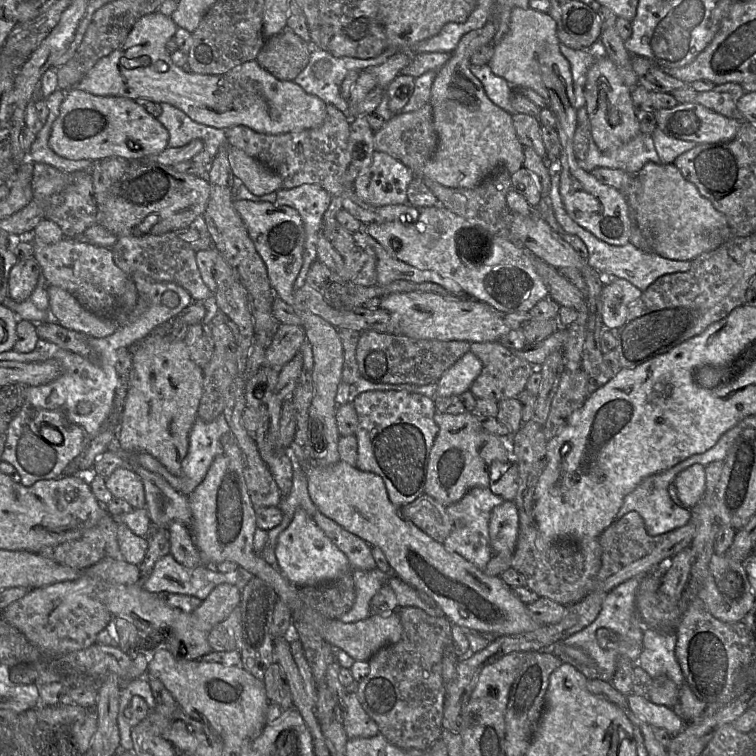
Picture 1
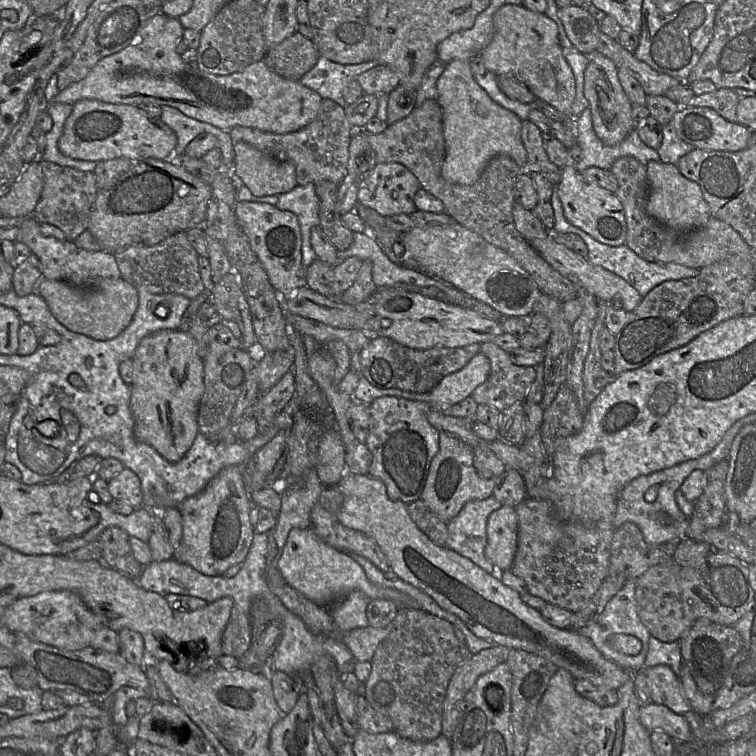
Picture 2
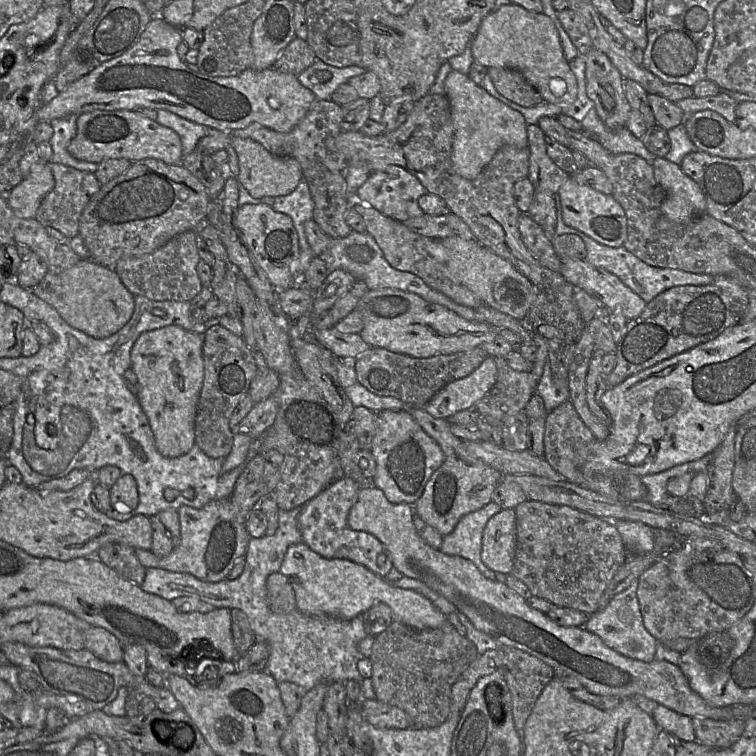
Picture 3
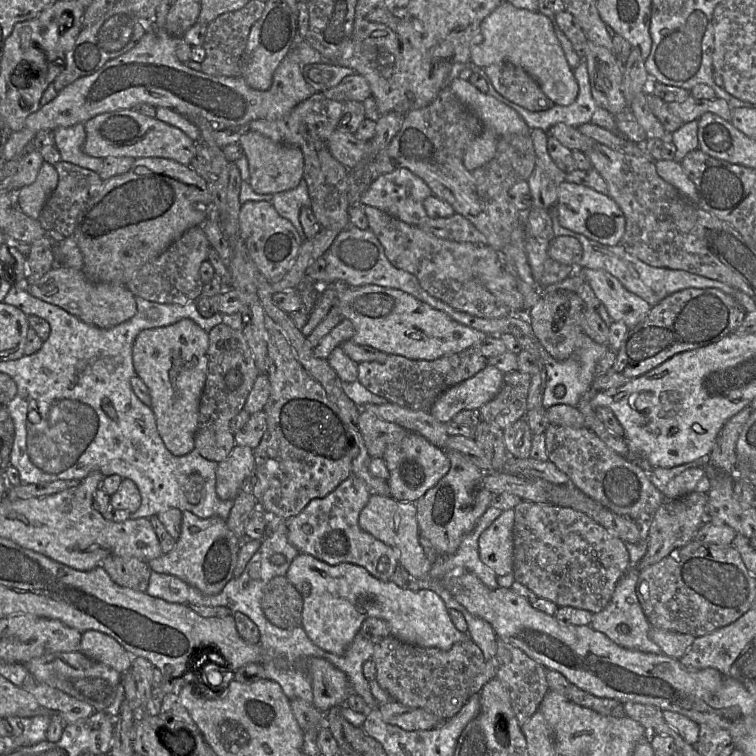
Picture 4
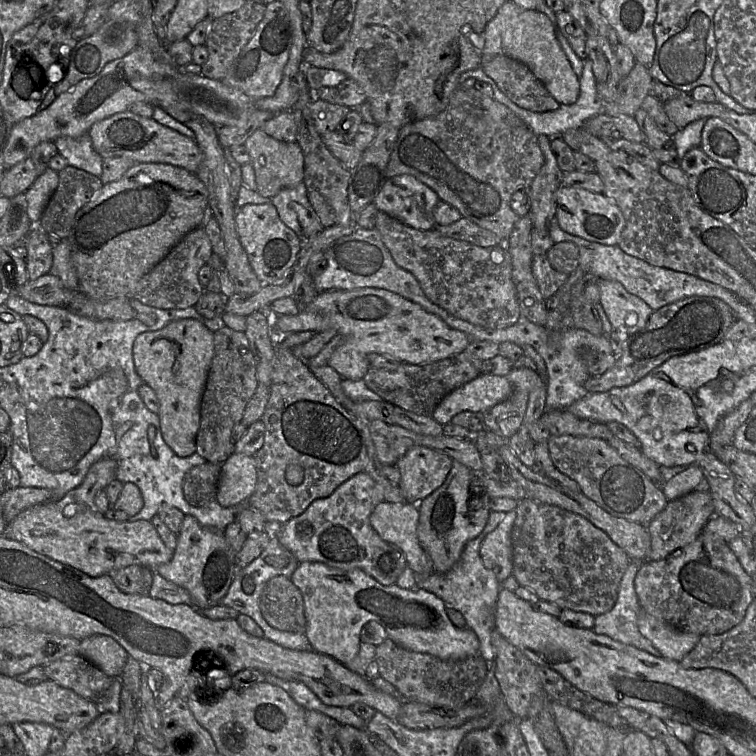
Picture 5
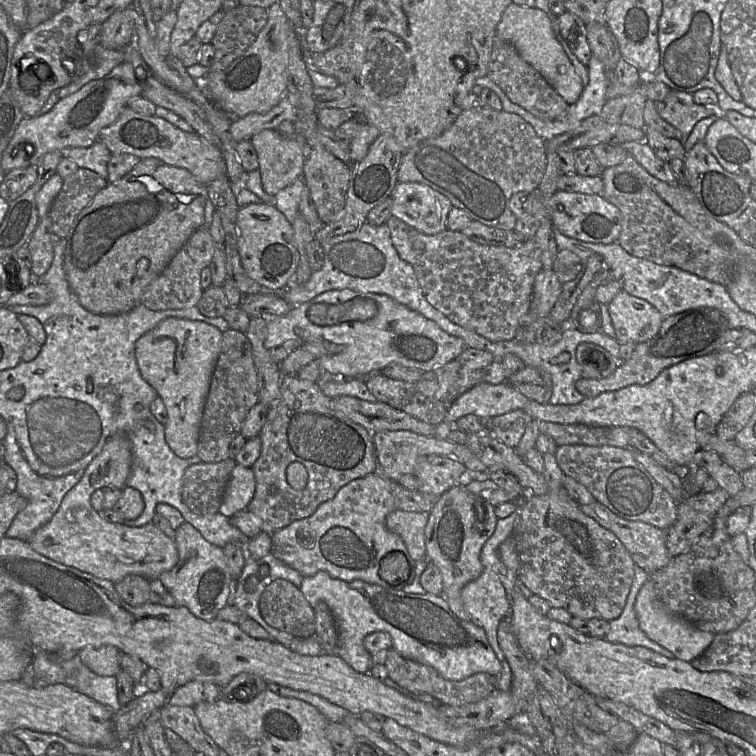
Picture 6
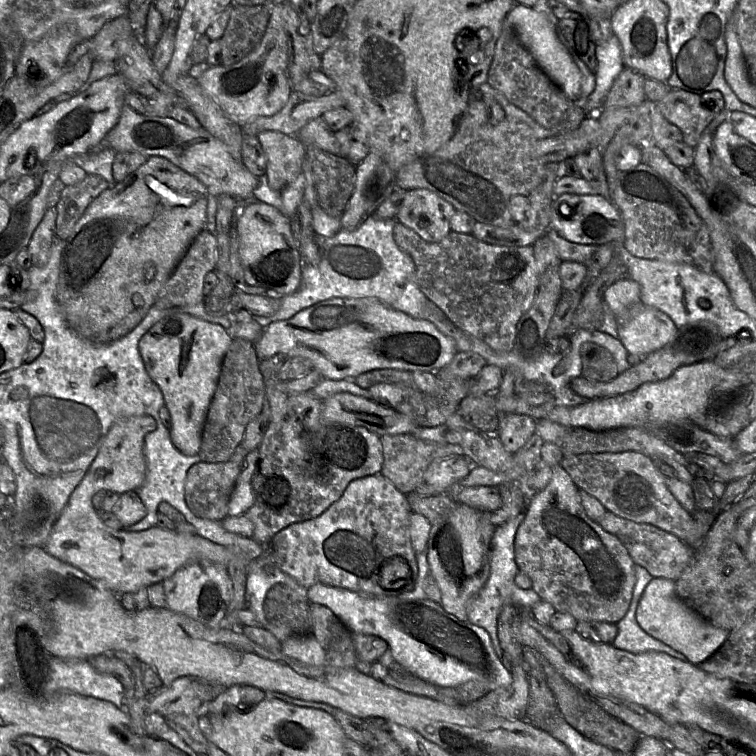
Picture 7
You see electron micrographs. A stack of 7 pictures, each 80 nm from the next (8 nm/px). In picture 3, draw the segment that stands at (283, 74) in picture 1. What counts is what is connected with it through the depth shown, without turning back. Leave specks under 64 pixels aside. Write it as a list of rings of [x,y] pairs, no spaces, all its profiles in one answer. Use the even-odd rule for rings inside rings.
[[[297,36],[284,48],[272,68],[299,75],[316,61],[317,57],[306,40]]]

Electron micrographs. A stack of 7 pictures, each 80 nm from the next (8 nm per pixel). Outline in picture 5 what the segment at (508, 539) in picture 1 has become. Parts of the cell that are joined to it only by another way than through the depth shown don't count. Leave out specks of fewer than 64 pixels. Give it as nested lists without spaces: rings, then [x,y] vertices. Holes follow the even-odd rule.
[[[516,511],[506,512],[501,523],[482,541],[480,555],[486,568],[492,570],[502,583],[513,575],[512,529]]]

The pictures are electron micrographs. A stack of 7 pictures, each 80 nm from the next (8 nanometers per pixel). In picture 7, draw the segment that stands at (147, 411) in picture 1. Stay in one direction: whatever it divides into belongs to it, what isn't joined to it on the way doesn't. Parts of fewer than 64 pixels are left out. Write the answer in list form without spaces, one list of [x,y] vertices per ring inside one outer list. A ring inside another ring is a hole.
[[[185,313],[165,316],[139,341],[139,352],[151,379],[159,386],[172,426],[170,437],[183,455],[197,455],[203,426],[215,393],[226,351],[232,342],[227,330]]]

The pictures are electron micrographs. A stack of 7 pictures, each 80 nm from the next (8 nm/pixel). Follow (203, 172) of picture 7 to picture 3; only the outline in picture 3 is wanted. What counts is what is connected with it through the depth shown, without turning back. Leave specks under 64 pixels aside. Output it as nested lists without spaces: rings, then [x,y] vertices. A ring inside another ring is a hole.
[[[94,110],[78,115],[77,132],[68,152],[78,160],[97,164],[111,158],[125,158],[131,162],[154,158],[168,164],[181,164],[184,157],[180,136],[173,129],[136,110]]]

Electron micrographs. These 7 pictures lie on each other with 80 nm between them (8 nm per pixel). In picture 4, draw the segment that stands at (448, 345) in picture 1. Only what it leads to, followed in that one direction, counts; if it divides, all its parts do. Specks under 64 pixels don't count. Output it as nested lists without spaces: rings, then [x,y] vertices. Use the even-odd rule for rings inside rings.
[[[469,348],[433,361],[410,360],[399,355],[389,355],[384,362],[358,363],[358,381],[368,391],[385,398],[389,403],[429,412],[443,392],[473,377],[486,367],[487,360],[476,348]]]

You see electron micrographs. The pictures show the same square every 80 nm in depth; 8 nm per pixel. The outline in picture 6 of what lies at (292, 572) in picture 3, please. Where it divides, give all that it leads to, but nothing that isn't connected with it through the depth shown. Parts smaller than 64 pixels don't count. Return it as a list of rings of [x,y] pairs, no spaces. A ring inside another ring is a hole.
[[[319,571],[313,576],[303,577],[299,589],[313,609],[319,602],[324,602],[328,606],[338,630],[337,656],[359,673],[369,674],[373,665],[371,654],[364,648],[363,640],[368,634],[379,631],[390,635],[392,648],[403,657],[433,667],[448,680],[459,681],[481,672],[495,677],[502,670],[501,662],[494,653],[485,630],[470,620],[464,621],[458,618],[450,610],[443,595],[409,594],[401,590],[386,589],[376,584],[369,584],[362,580],[346,582],[333,578],[324,571]]]

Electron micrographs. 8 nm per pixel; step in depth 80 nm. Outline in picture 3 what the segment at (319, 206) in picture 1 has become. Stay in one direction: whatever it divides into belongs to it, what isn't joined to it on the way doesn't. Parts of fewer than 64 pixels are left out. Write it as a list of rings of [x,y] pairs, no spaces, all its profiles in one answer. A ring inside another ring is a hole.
[[[304,180],[297,185],[293,192],[286,196],[253,198],[241,184],[239,184],[238,190],[239,205],[265,203],[276,212],[290,216],[298,234],[300,251],[310,249],[304,224],[306,221],[313,219],[314,202],[309,187]]]

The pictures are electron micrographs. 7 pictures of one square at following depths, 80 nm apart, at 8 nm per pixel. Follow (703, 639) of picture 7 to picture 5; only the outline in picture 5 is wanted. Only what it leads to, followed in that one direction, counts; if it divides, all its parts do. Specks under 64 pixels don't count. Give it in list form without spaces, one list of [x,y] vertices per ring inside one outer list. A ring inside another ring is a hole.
[[[641,611],[638,617],[640,633],[660,651],[661,657],[679,662],[699,642],[697,634],[684,632]]]

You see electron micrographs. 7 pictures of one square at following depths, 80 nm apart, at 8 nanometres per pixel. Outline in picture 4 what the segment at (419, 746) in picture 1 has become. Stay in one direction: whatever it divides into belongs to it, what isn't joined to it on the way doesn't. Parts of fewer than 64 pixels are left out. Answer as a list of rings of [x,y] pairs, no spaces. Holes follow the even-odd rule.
[[[392,635],[374,645],[372,661],[376,666],[375,680],[395,701],[429,711],[441,720],[450,719],[466,704],[475,678],[483,672],[486,663],[481,649],[471,638],[449,650],[441,650],[408,644]]]

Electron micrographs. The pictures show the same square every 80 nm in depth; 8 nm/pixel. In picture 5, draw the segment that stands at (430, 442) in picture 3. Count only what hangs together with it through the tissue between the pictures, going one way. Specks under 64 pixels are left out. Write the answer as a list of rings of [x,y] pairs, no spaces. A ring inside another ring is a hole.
[[[417,446],[401,457],[395,466],[400,472],[400,487],[406,503],[418,505],[446,480],[453,459],[436,450]]]

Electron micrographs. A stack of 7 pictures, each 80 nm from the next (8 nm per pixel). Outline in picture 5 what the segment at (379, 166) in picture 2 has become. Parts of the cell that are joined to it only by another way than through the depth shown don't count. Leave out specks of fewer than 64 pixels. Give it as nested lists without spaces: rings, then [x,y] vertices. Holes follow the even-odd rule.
[[[403,174],[387,178],[373,205],[382,212],[398,219],[404,224],[419,230],[434,230],[438,225],[434,210],[440,199],[430,187],[412,175]]]

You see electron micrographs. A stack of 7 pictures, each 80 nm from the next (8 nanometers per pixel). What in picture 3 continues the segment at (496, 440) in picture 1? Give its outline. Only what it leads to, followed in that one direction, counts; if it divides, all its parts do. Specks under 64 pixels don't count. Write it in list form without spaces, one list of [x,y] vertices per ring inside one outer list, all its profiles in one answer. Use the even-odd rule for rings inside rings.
[[[424,408],[407,409],[419,426],[441,447],[445,459],[427,482],[424,492],[414,504],[414,512],[443,537],[450,534],[460,519],[492,501],[492,494],[503,474],[470,453],[465,441],[455,436],[447,419],[435,418]]]

